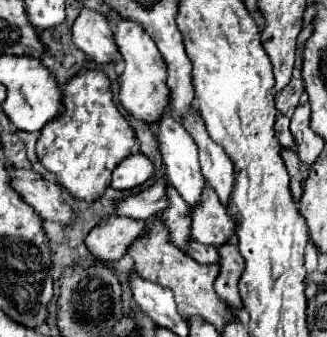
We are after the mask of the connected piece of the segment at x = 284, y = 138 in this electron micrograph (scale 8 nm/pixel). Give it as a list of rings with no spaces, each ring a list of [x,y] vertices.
[[[278,112],[276,116],[276,124],[274,124],[274,132],[276,132],[276,138],[280,144],[288,144],[286,148],[292,148],[294,146],[294,140],[292,140],[292,134],[288,130],[288,124],[290,124],[290,118],[286,118],[286,126],[278,126],[278,122],[282,122],[282,114]]]

